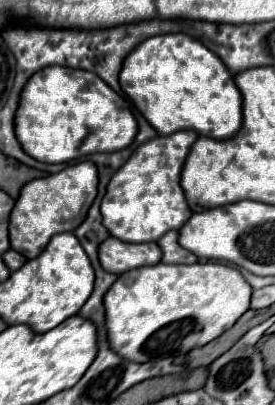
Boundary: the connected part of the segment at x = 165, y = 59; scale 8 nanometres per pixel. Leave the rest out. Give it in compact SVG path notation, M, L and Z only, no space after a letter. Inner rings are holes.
M161 34L143 40L125 60L121 76L121 90L129 96L135 108L147 118L147 122L157 130L159 136L169 136L179 130L195 130L215 140L233 138L243 122L241 94L235 86L233 74L221 64L221 58L215 52L209 52L201 42L187 34Z

